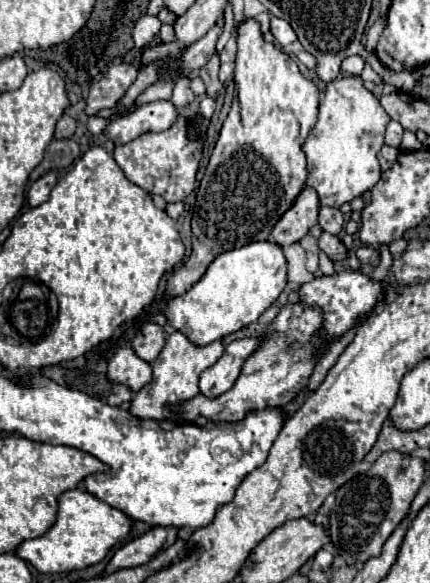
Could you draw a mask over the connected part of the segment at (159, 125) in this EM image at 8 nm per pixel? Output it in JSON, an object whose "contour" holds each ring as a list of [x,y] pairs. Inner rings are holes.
{"contour":[[[158,100],[158,102],[148,102],[136,108],[132,114],[120,116],[118,120],[110,122],[104,130],[104,136],[112,140],[116,146],[128,144],[140,134],[146,132],[162,132],[170,128],[176,120],[176,108],[168,100]]]}

